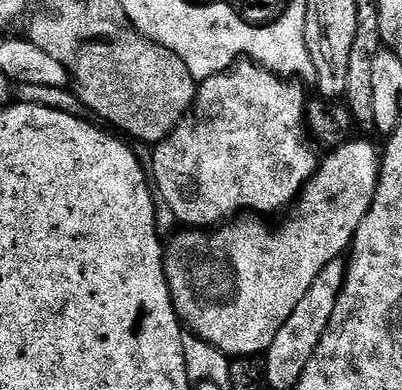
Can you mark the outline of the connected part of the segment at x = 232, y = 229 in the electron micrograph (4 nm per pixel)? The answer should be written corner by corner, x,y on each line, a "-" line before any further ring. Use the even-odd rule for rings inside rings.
355,137
328,155
331,156
320,162
319,170
307,182
294,204
295,216
285,220
280,231
274,231
267,224
270,222
247,213
214,229
180,230
166,244
163,268
175,312
196,338
204,339
222,355
262,356
269,345
273,345
273,337
277,337
281,325
289,321
293,309
297,309
305,293
309,293
317,273
321,273
329,261
346,256
354,244
357,229
361,221
365,221
365,213
369,213
369,205
373,205
373,197
377,193
381,151

